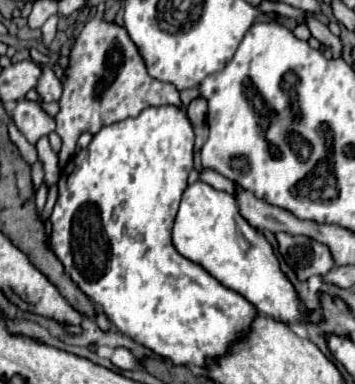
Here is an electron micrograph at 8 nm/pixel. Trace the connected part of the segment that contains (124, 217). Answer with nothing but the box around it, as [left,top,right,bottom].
[51,105,257,367]

